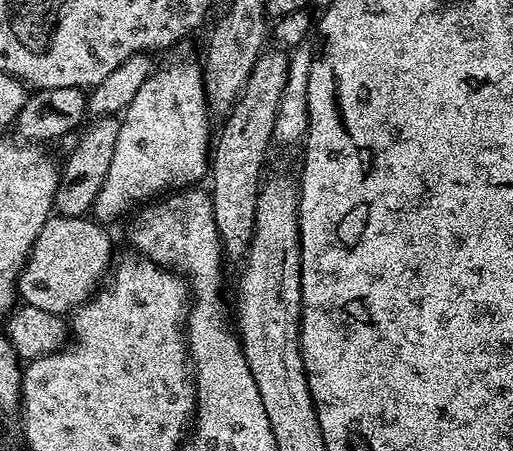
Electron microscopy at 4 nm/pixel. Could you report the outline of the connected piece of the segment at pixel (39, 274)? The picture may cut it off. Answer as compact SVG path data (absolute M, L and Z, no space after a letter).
M88 216L48 218L34 240L32 253L28 255L24 271L20 274L19 297L27 305L42 308L42 312L51 314L64 316L79 310L101 289L100 281L104 273L106 278L113 265L112 238L99 225L103 226Z

